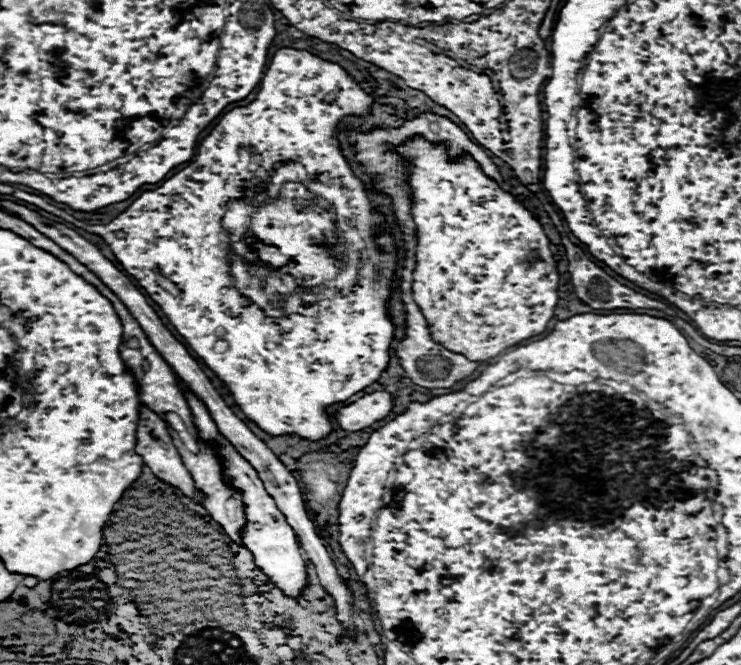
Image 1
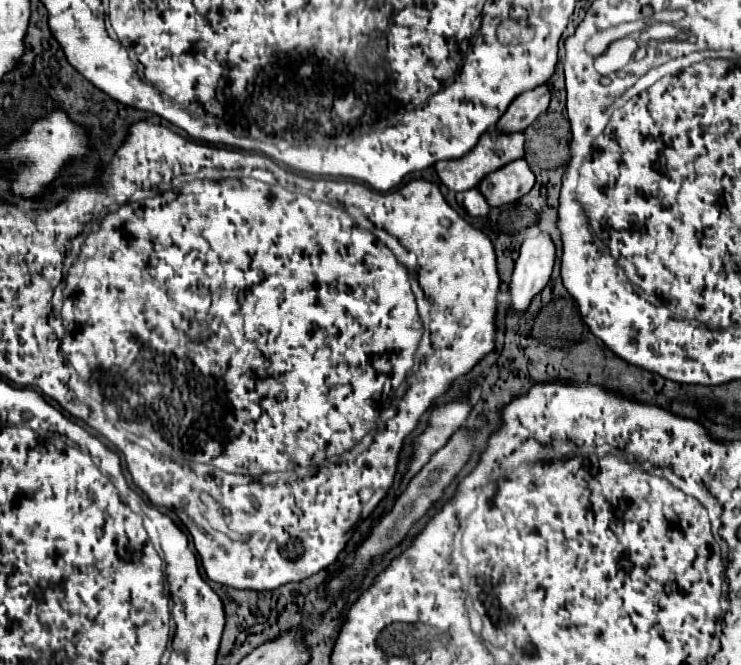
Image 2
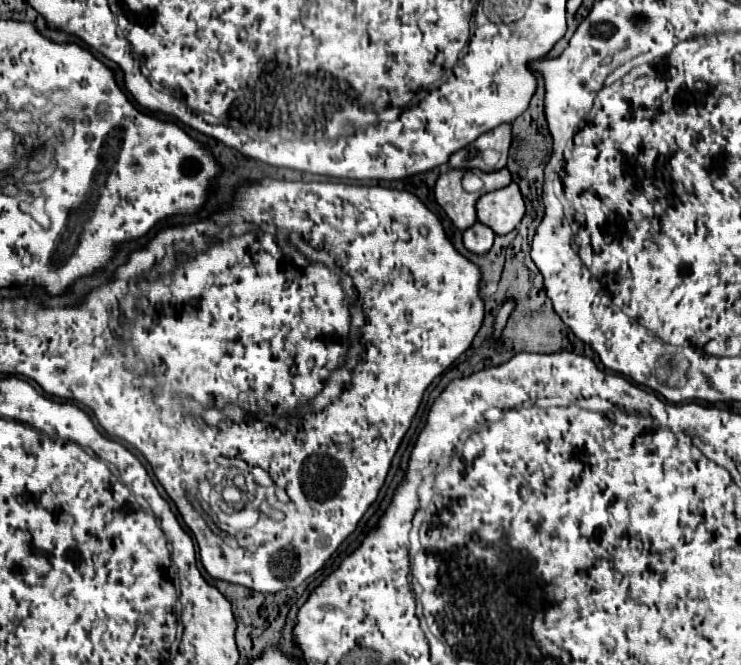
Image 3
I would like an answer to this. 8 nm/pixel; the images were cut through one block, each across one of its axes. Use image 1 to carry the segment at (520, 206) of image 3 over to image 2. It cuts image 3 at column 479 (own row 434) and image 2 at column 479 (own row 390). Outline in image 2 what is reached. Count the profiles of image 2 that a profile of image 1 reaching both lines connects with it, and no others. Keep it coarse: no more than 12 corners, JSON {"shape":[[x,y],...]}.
{"shape":[[526,160],[486,176],[478,190],[492,208],[518,202],[534,186]]}

